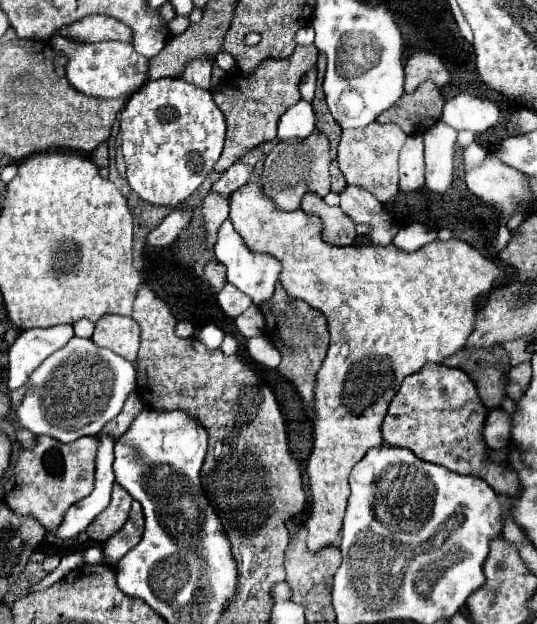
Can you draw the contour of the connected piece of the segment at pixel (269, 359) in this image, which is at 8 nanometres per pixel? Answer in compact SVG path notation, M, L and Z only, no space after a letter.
M259 335L259 337L251 337L247 339L247 351L251 355L251 359L263 367L277 367L279 361L281 361L281 355L279 351L269 343L269 339L265 335Z

